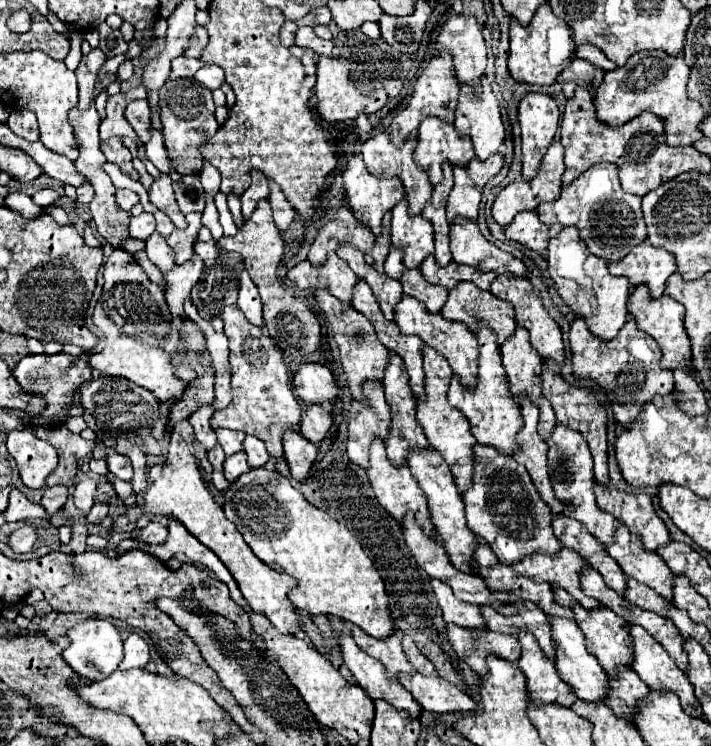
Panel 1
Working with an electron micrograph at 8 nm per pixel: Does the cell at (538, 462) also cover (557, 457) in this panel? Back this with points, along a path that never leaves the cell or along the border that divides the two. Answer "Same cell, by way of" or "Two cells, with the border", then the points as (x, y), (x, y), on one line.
Two cells, with the border (545, 440), (546, 445), (548, 445), (549, 449), (548, 465), (550, 479), (552, 480), (552, 485), (556, 497), (564, 504), (565, 509), (563, 513)

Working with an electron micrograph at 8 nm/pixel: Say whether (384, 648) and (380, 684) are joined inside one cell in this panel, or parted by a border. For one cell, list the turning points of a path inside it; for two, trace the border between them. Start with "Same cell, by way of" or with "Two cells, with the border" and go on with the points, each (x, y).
Two cells, with the border (351, 634), (354, 641), (356, 641), (356, 645), (363, 652), (366, 652), (370, 657), (382, 663), (393, 680), (398, 679)

